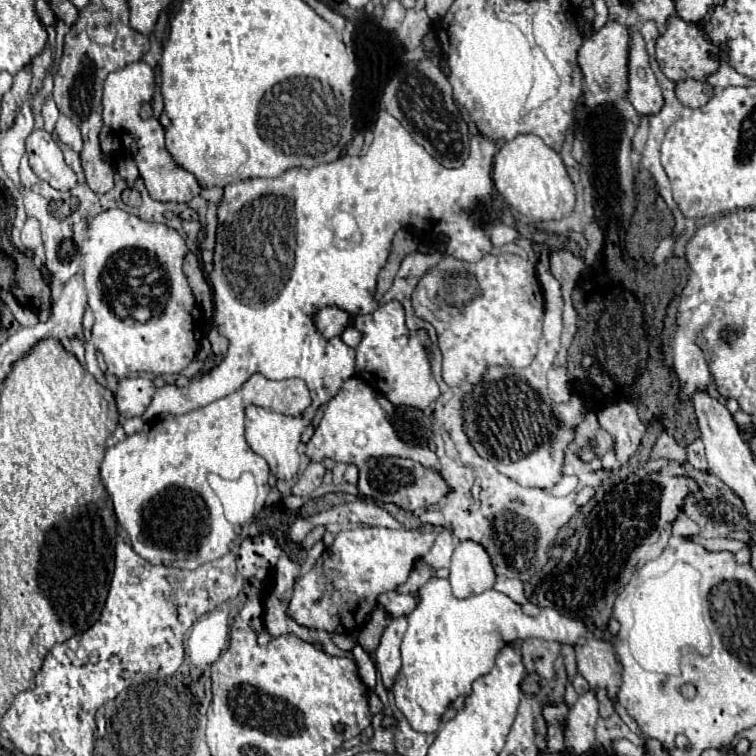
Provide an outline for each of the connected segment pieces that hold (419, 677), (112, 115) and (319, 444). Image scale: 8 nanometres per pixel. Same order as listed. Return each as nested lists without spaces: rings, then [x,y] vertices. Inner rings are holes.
[[[431,577],[419,589],[419,595],[421,603],[407,619],[409,627],[401,643],[403,667],[393,685],[399,711],[419,733],[437,733],[447,707],[457,697],[471,695],[473,681],[485,677],[493,669],[497,653],[507,643],[537,637],[575,645],[589,633],[581,621],[565,617],[555,609],[541,609],[537,617],[527,617],[521,611],[521,605],[495,589],[475,597],[457,599],[453,597],[447,579]]]
[[[145,61],[129,63],[123,69],[117,69],[107,75],[107,83],[103,87],[103,127],[99,131],[101,151],[109,155],[111,159],[131,157],[137,163],[139,175],[151,199],[163,201],[163,203],[169,203],[169,201],[189,203],[201,191],[197,179],[191,173],[179,169],[171,161],[171,155],[165,149],[161,123],[155,117],[141,119],[139,115],[141,103],[151,101],[153,87],[155,87],[153,69]]]
[[[359,377],[347,379],[341,385],[339,393],[329,401],[319,427],[315,429],[311,441],[307,443],[305,455],[311,461],[323,461],[329,457],[337,463],[355,463],[357,467],[361,467],[369,457],[409,457],[431,469],[437,467],[437,457],[431,449],[407,445],[405,441],[399,439],[385,409],[377,401],[375,391]]]

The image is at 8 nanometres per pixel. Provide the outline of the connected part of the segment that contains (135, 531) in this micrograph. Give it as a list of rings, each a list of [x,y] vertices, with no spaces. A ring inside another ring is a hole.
[[[255,375],[237,393],[185,415],[159,415],[147,421],[141,433],[105,451],[100,475],[113,499],[115,517],[127,531],[135,553],[151,565],[197,569],[207,561],[223,557],[245,539],[247,527],[237,521],[241,505],[263,509],[269,493],[269,467],[243,441],[243,413],[247,405],[270,407],[278,413],[299,417],[311,405],[311,397],[301,379],[267,381],[263,375]],[[219,495],[227,495],[229,501],[221,501]],[[229,507],[239,513],[227,513]]]

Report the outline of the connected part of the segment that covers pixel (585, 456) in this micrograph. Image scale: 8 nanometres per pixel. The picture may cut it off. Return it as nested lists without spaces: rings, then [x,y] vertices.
[[[587,439],[587,445],[577,451],[577,457],[585,463],[593,463],[597,459],[597,443],[595,439]]]

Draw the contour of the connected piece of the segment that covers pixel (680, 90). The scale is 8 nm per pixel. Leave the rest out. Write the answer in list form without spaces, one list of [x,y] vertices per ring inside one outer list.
[[[695,79],[675,83],[675,95],[685,107],[691,107],[691,109],[705,105],[709,101],[707,85],[703,81],[695,81]]]

